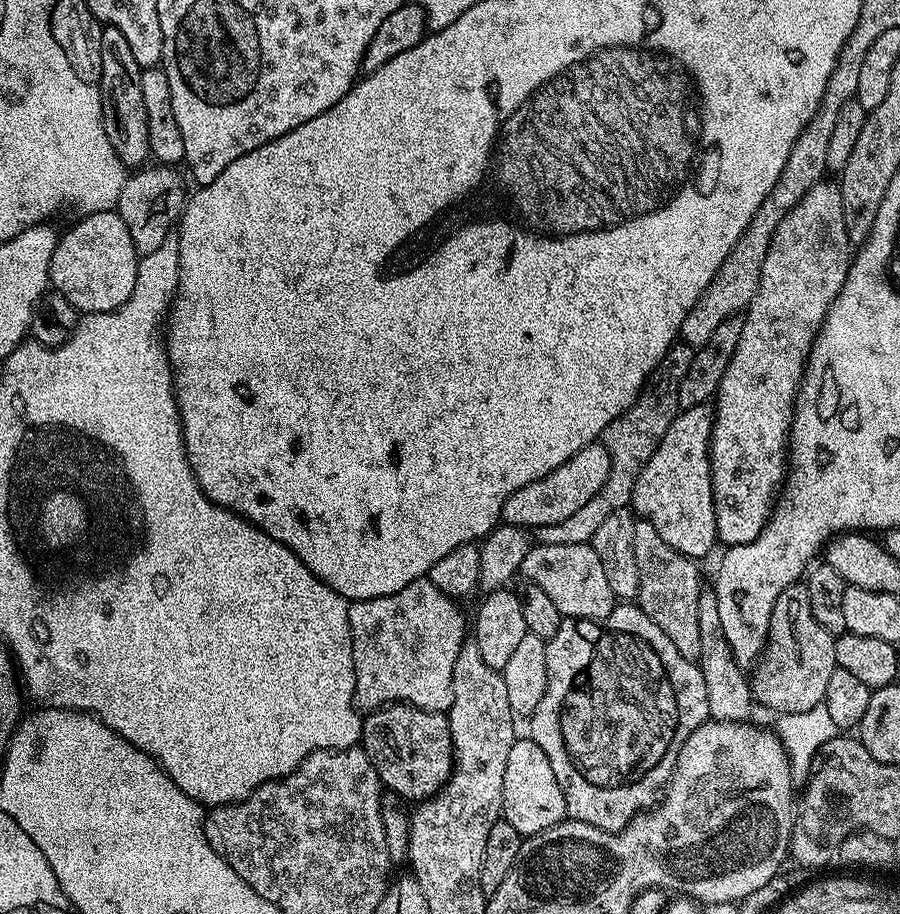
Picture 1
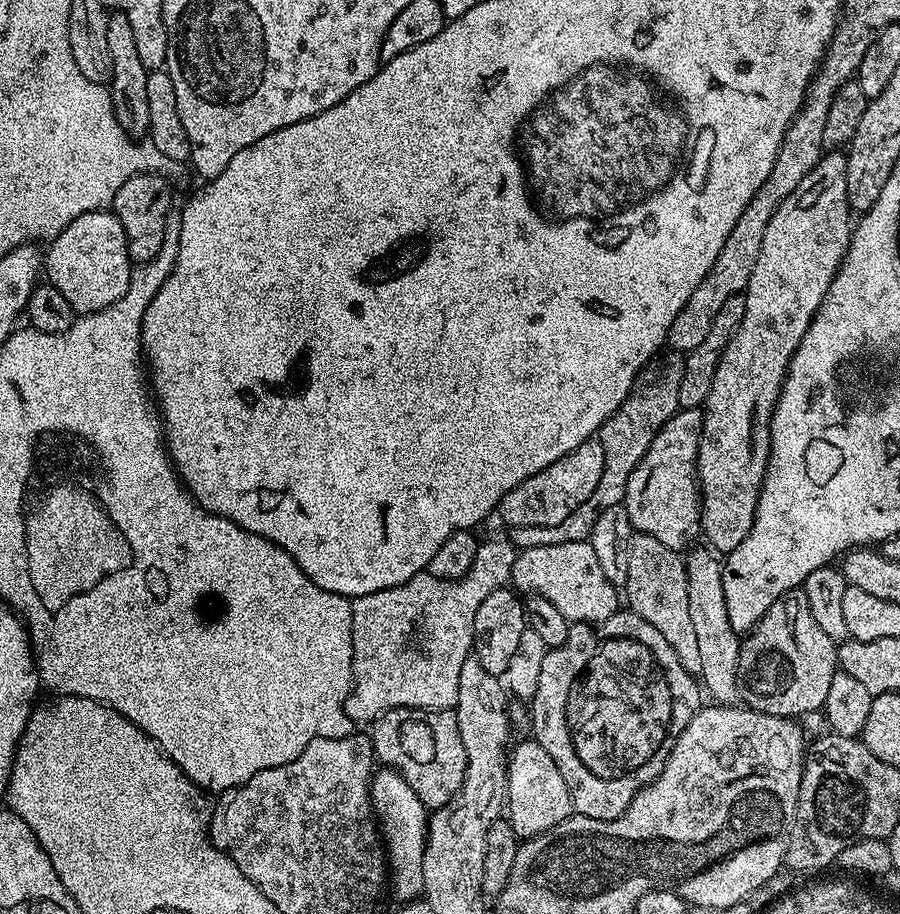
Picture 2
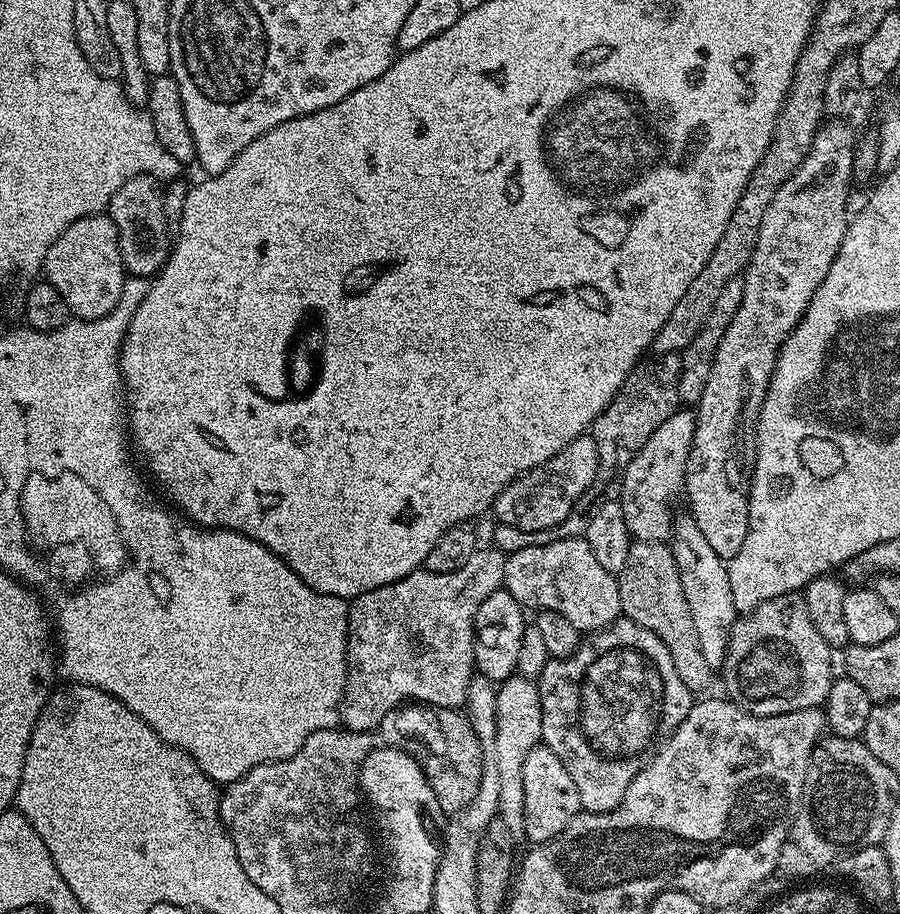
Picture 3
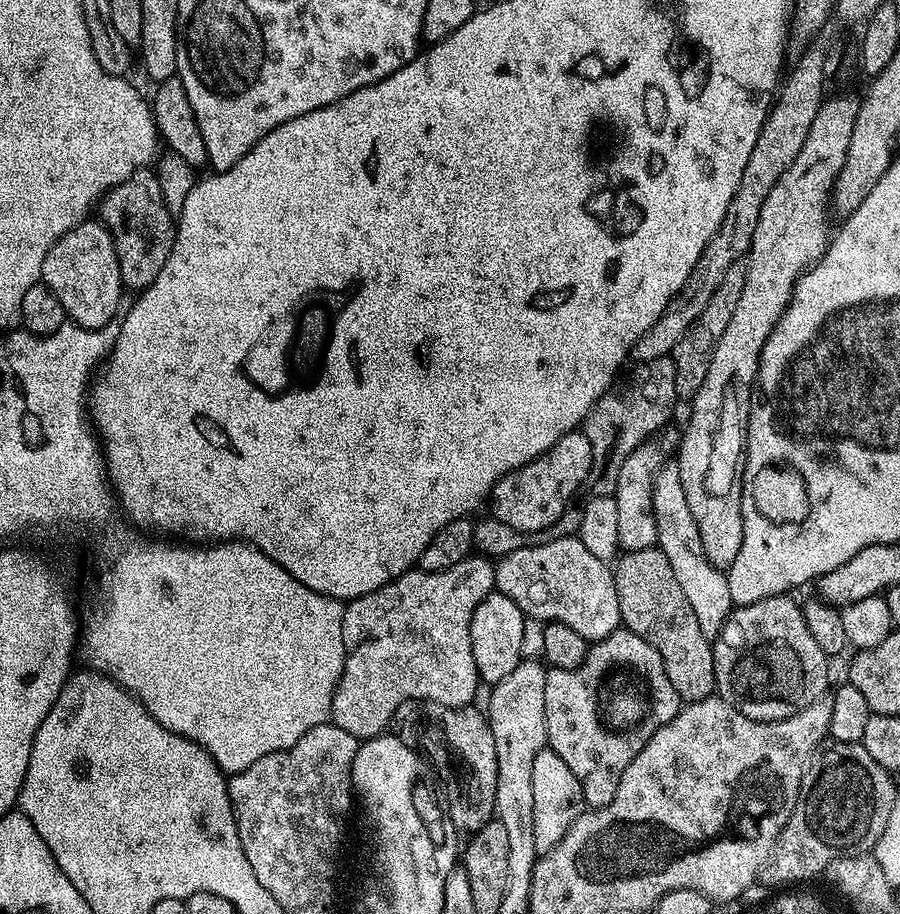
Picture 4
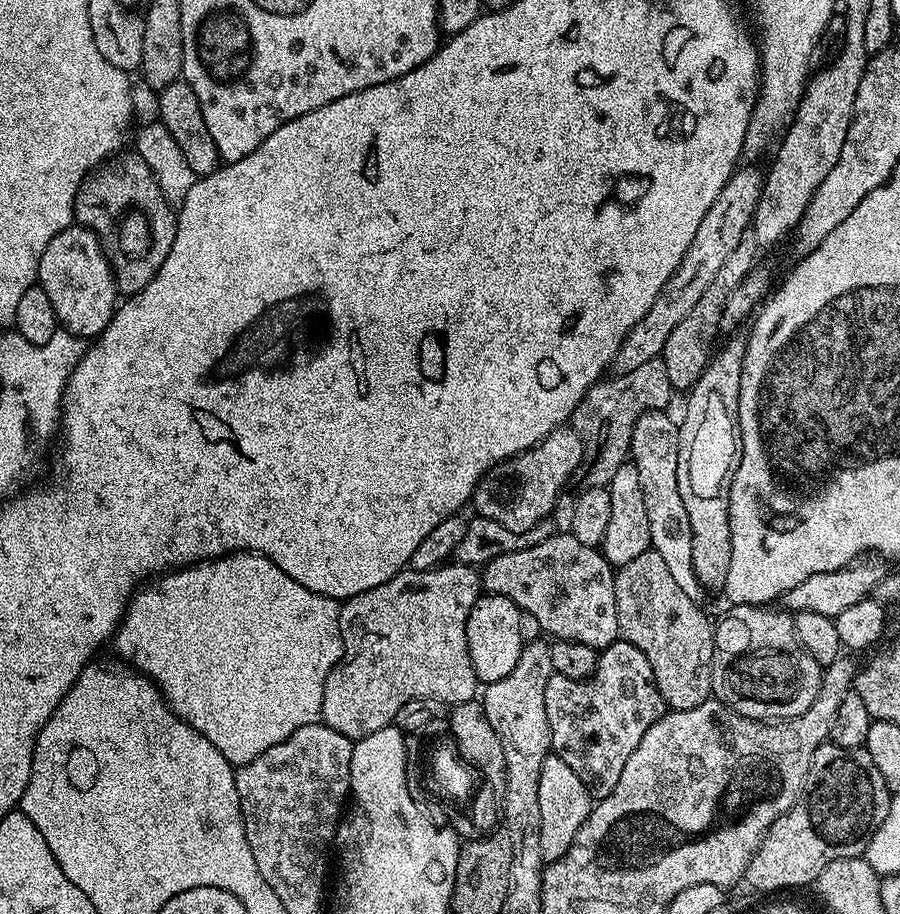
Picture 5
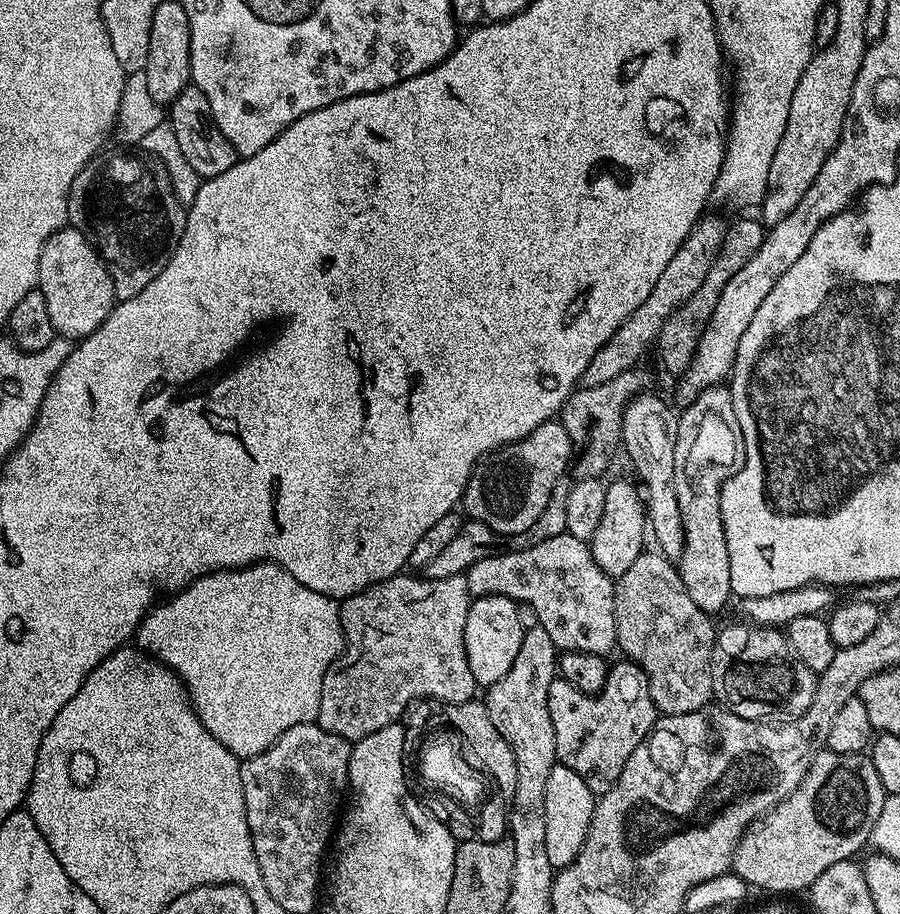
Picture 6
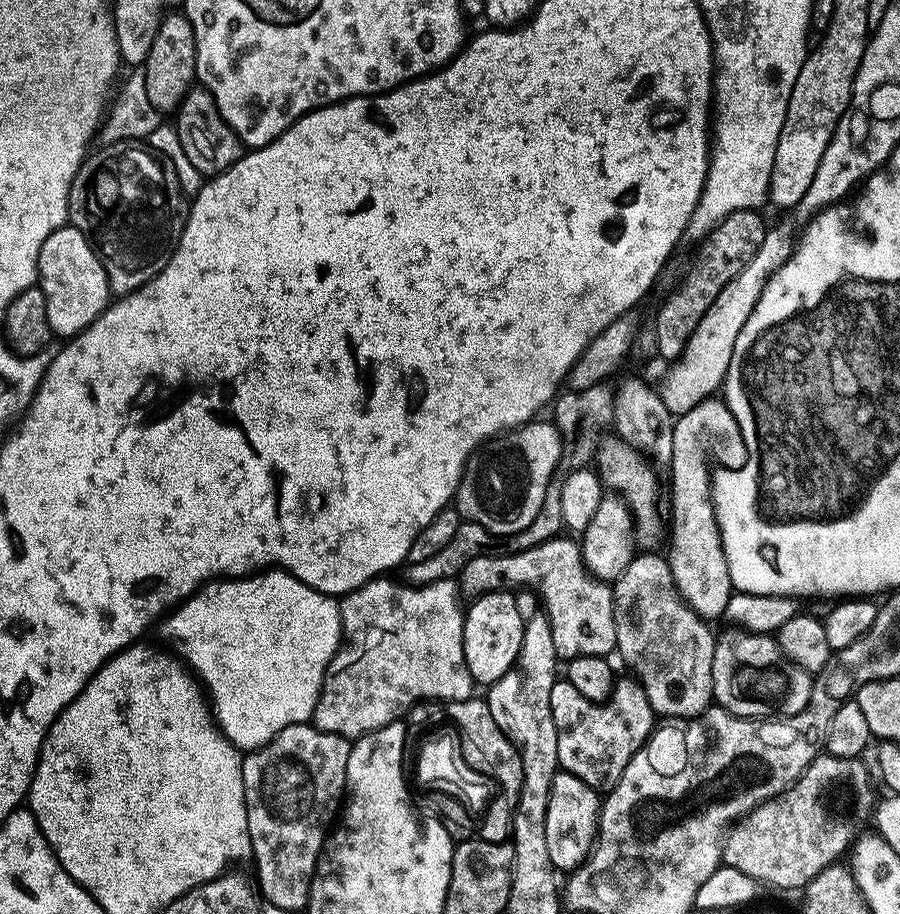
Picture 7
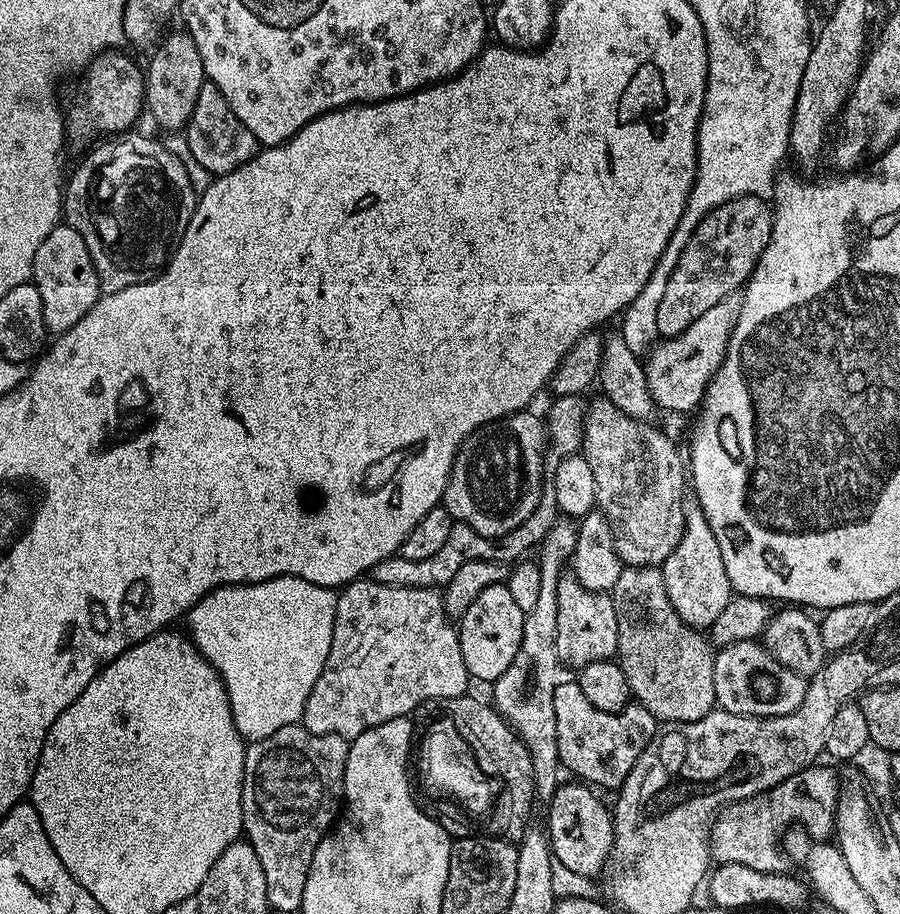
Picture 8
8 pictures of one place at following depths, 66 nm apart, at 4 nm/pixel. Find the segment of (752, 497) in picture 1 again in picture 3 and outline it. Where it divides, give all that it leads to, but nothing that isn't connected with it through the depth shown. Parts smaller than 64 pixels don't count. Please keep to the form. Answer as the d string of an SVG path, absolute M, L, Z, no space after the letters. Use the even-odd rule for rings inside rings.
M832 118L821 123L814 134L814 142L798 170L778 186L774 202L766 206L762 226L758 230L758 242L747 268L742 273L744 297L734 322L722 334L718 350L714 354L714 366L710 366L710 379L706 381L706 391L699 404L695 405L696 429L694 442L690 446L690 458L684 471L683 495L688 496L690 514L698 522L706 542L725 562L742 550L748 529L748 486L752 466L756 463L756 419L760 417L760 407L766 398L768 383L776 365L776 354L784 345L784 339L796 328L796 324L806 314L808 304L814 298L826 270L834 262L844 241L850 223L848 212L848 187L854 181L856 132L840 118Z

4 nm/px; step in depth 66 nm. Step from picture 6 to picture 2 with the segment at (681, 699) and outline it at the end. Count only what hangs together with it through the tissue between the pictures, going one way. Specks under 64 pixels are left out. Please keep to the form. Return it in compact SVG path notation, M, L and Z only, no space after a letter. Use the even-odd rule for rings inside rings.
M633 535L628 544L628 577L622 592L628 595L627 611L650 622L650 626L654 626L654 630L658 630L658 634L670 642L674 654L678 654L678 662L682 662L688 672L699 674L702 661L696 631L690 618L690 598L686 596L688 579L684 562L685 557L677 549L662 546L658 538Z

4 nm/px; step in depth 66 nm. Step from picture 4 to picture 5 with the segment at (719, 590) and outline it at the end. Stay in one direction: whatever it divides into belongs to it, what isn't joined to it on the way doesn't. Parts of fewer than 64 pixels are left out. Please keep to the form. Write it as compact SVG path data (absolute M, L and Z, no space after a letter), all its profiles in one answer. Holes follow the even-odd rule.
M664 410L643 412L636 419L632 447L630 449L631 463L638 470L638 482L642 482L642 502L646 502L646 518L650 522L651 551L656 552L666 562L674 582L686 593L686 598L697 602L703 601L706 589L698 582L698 574L694 574L694 534L690 530L690 518L686 515L686 505L682 503L682 494L678 494L678 442L680 430L677 421L668 417Z

